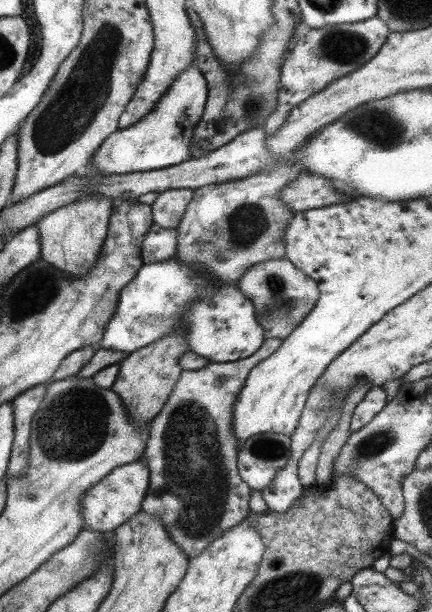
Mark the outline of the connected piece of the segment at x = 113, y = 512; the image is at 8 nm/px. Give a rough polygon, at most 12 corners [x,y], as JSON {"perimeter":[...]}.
{"perimeter":[[132,462],[79,496],[84,527],[108,535],[141,510],[149,472]]}

